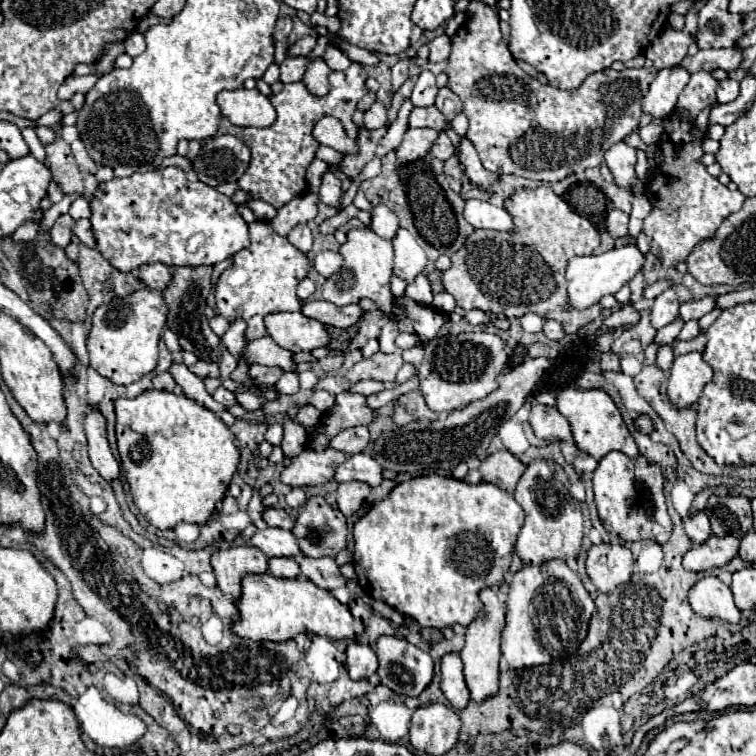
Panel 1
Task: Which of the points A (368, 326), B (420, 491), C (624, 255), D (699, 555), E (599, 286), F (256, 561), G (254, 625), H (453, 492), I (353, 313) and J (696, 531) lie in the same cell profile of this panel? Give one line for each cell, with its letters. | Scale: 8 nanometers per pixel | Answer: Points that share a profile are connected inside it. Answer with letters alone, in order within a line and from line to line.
A
B H
C E
D
F
G
I
J

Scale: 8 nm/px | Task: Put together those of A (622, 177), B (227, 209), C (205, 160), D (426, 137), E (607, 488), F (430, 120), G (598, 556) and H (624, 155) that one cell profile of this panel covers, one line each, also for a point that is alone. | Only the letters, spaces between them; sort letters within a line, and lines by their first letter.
A H
B
C
D
E
F
G

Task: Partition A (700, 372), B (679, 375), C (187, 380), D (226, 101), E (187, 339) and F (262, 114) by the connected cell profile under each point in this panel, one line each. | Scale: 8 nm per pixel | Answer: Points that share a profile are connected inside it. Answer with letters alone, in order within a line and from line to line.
A B
C
D F
E

